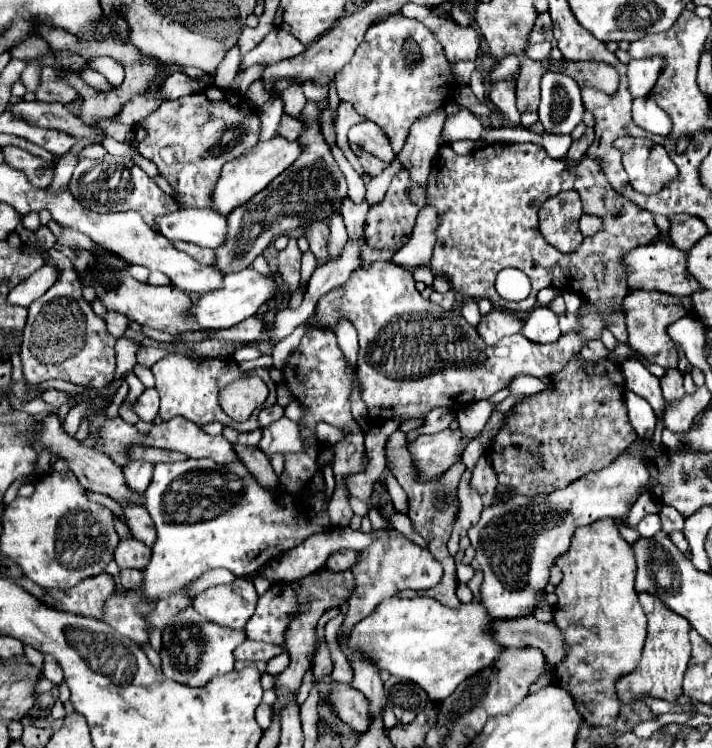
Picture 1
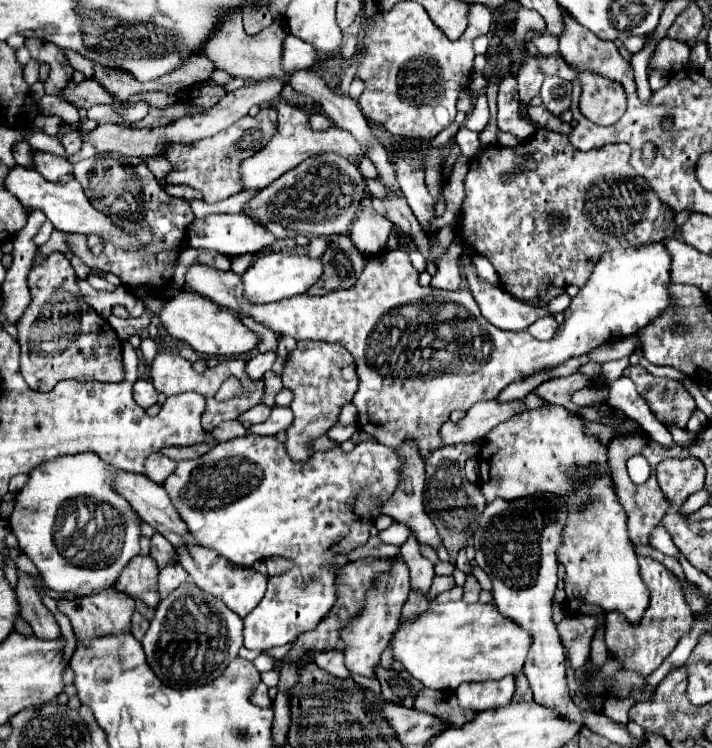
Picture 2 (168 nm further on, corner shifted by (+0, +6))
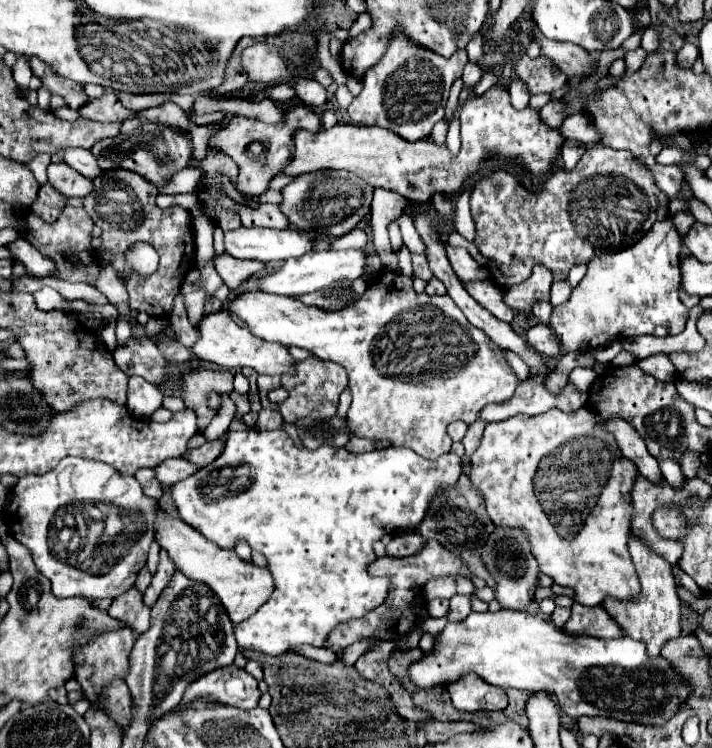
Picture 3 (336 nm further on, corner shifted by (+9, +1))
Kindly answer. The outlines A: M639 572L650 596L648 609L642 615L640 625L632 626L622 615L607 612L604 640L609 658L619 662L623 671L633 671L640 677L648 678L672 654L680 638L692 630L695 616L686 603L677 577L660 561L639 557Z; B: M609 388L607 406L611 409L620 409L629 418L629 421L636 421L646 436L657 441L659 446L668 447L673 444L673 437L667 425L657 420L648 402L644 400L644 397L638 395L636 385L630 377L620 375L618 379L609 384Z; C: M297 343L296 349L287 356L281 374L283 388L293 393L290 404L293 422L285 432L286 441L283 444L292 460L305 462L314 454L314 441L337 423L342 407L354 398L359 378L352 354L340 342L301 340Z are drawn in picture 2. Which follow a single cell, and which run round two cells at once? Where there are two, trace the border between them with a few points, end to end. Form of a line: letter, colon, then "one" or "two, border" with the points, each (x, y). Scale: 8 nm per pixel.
A: one
B: one
C: one

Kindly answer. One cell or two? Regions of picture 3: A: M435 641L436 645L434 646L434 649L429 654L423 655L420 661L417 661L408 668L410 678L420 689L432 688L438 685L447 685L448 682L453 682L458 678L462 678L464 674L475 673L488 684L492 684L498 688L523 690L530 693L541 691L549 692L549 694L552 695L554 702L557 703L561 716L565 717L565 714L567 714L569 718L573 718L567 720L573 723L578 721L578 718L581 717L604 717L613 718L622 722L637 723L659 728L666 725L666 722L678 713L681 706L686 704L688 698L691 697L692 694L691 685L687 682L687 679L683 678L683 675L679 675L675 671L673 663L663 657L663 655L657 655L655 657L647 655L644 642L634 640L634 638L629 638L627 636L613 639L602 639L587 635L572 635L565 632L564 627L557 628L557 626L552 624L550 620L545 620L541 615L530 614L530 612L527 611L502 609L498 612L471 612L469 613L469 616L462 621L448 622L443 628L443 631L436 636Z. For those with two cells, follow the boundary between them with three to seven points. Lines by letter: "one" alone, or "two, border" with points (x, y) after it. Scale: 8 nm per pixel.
A: one

